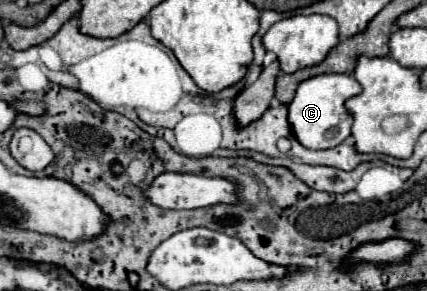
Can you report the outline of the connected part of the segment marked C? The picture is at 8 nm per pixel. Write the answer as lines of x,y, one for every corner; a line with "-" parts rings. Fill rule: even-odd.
317,75
297,87
295,99
289,105
289,123
295,139
307,149
331,149
351,135
353,117
345,109
345,101
361,93
361,85
353,75

